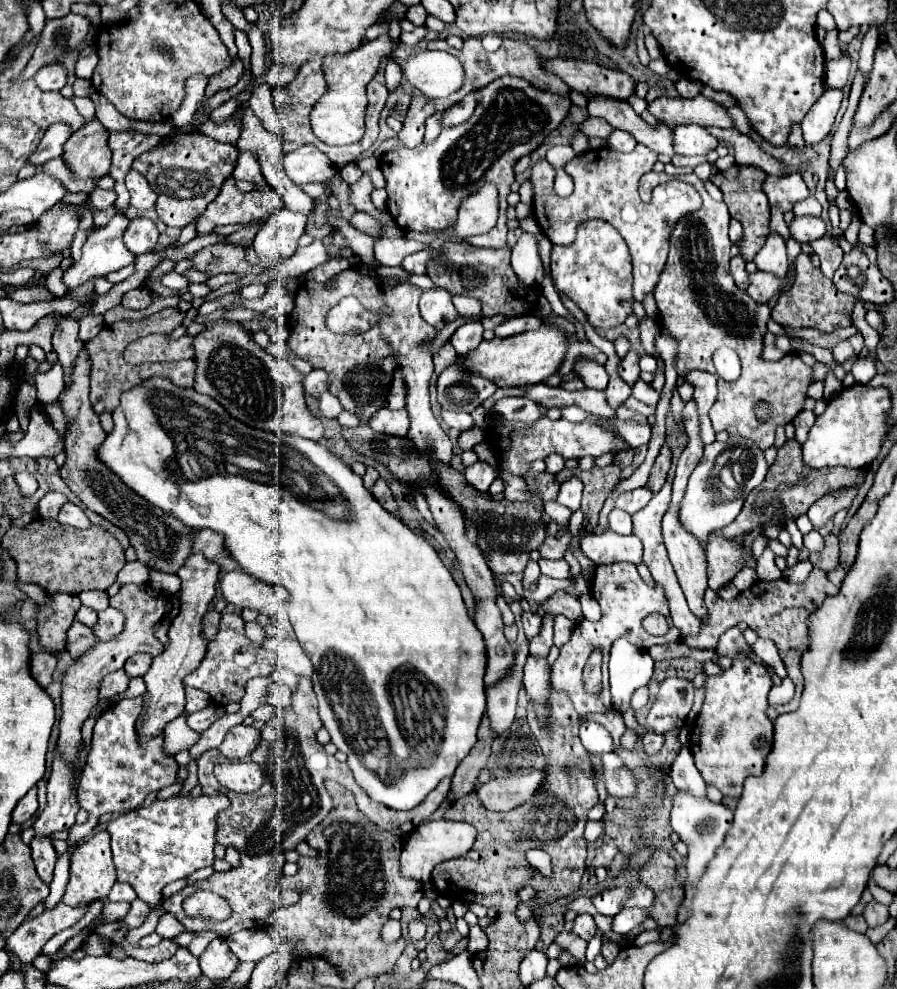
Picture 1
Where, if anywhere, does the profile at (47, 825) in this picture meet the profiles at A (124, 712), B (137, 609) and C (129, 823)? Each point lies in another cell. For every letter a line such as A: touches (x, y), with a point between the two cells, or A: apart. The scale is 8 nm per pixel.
A: touches (76, 797)
B: touches (64, 760)
C: apart

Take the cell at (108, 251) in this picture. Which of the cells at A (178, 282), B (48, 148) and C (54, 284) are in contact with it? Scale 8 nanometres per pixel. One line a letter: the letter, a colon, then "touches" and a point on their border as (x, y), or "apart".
A: apart
B: apart
C: touches (63, 282)

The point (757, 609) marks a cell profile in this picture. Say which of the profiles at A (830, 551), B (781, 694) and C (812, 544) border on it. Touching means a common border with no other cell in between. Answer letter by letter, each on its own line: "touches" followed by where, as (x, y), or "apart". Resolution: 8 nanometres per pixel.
A: touches (821, 569)
B: touches (793, 695)
C: apart

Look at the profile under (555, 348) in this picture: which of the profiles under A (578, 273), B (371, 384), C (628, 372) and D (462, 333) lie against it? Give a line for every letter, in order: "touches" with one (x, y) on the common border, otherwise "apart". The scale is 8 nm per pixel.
A: apart
B: apart
C: apart
D: touches (471, 349)

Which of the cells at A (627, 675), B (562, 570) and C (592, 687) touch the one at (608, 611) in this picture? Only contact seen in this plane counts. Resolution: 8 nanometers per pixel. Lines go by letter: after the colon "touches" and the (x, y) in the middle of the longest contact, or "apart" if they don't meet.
A: touches (629, 642)
B: apart
C: touches (582, 675)

